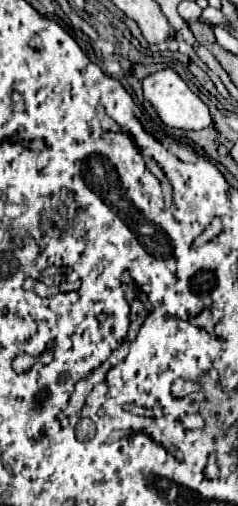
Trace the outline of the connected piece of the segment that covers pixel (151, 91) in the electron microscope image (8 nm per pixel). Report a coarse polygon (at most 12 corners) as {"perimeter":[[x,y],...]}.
{"perimeter":[[171,68],[143,80],[165,126],[203,130],[209,108]]}

